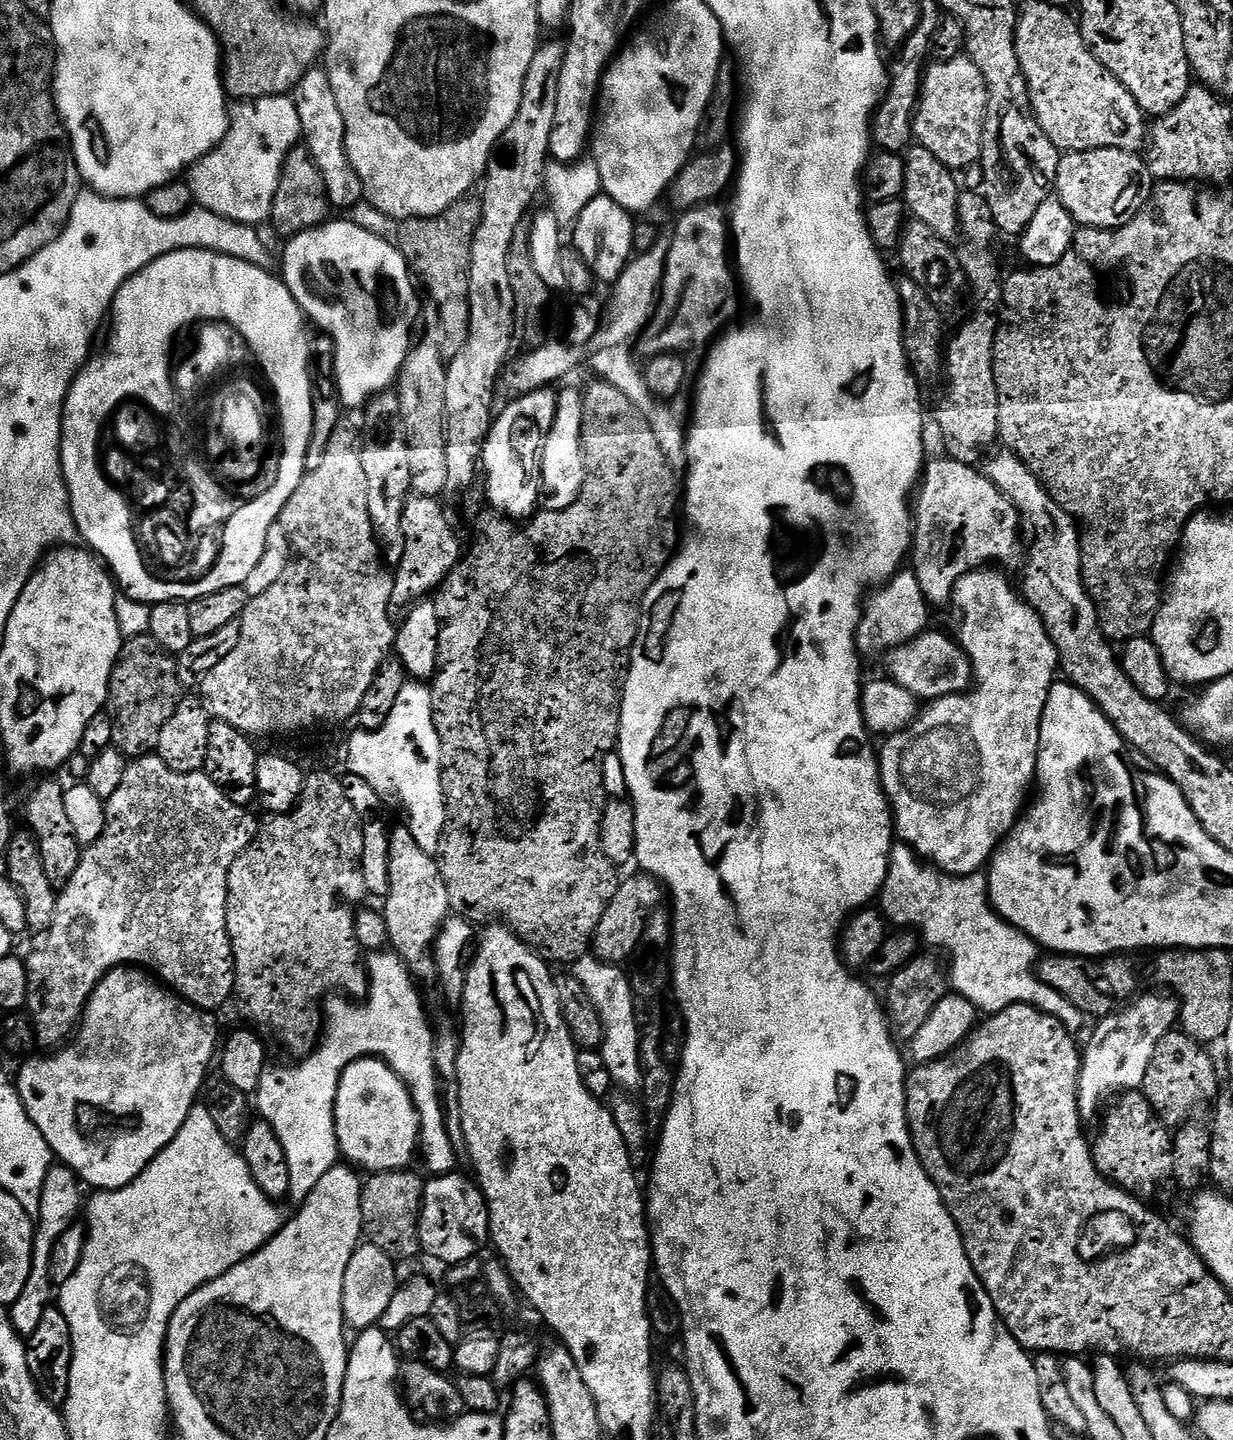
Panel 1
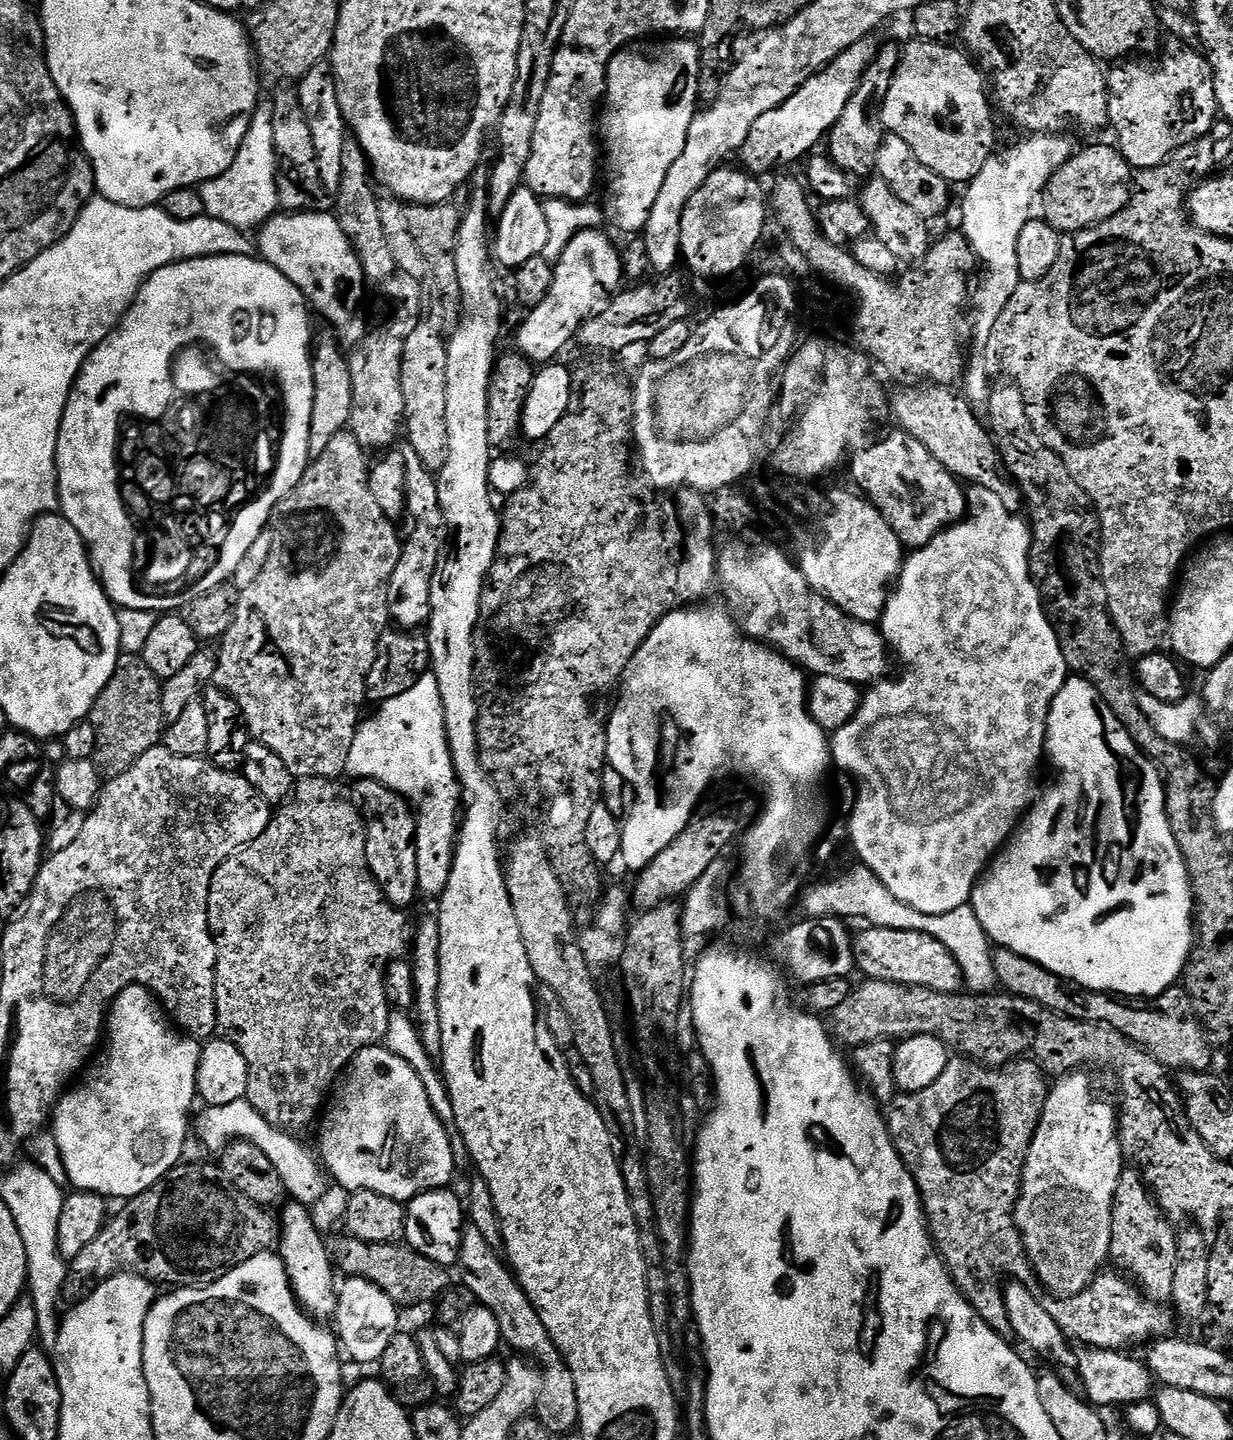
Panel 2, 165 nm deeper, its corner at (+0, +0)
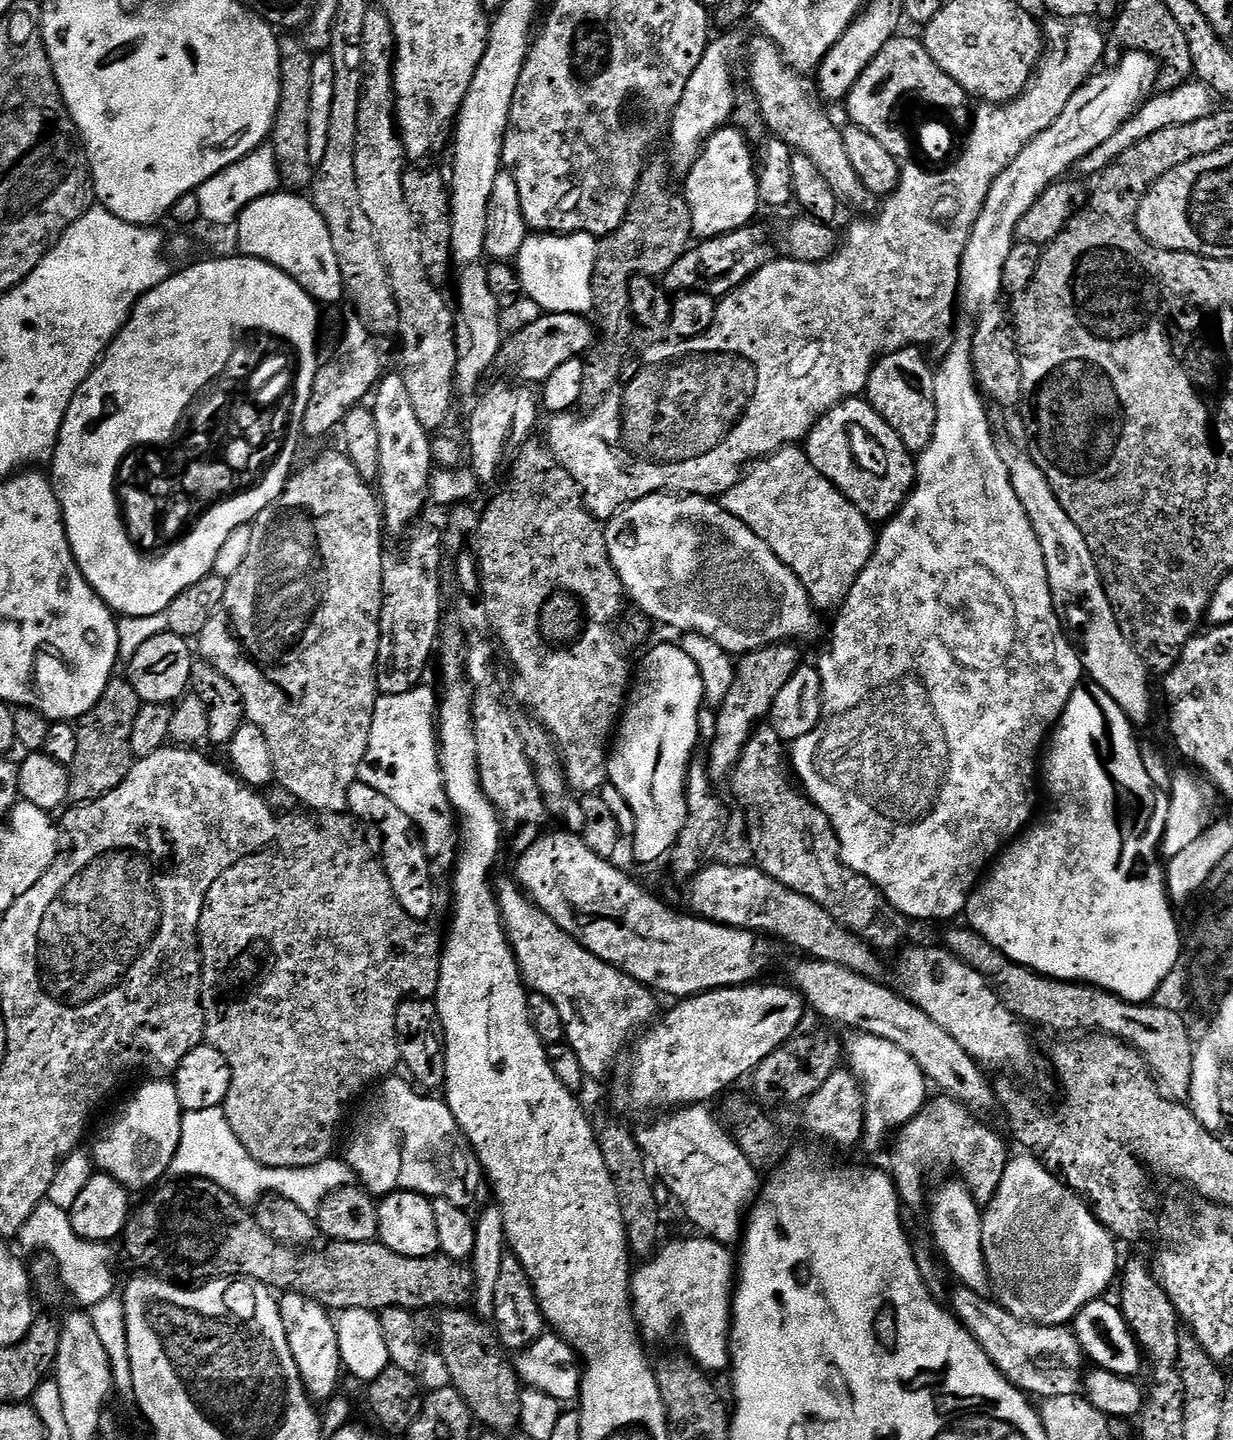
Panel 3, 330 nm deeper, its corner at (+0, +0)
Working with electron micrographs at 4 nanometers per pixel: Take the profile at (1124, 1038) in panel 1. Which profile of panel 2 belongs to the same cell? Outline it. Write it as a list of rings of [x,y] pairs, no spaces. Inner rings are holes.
[[[1084,1070],[1069,1072],[1057,1079],[1051,1085],[1048,1097],[1044,1103],[1044,1109],[1040,1115],[1040,1121],[1036,1127],[1034,1138],[1030,1142],[1028,1157],[1024,1163],[1024,1175],[1020,1178],[1020,1197],[1014,1209],[1016,1228],[1020,1231],[1020,1237],[1024,1243],[1024,1254],[1028,1258],[1031,1271],[1036,1271],[1036,1276],[1049,1288],[1056,1298],[1071,1298],[1086,1290],[1092,1281],[1100,1275],[1102,1269],[1109,1263],[1108,1251],[1112,1245],[1112,1207],[1114,1206],[1114,1190],[1118,1190],[1118,1178],[1124,1173],[1126,1157],[1120,1146],[1120,1129],[1118,1127],[1118,1108],[1115,1103],[1107,1104],[1099,1100],[1092,1093],[1092,1080],[1089,1073]]]

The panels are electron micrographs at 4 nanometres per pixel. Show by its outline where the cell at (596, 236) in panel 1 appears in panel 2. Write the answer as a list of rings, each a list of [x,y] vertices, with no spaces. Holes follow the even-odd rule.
[[[600,230],[590,232],[579,232],[570,238],[570,242],[562,250],[562,254],[555,257],[554,264],[556,269],[550,272],[550,287],[538,302],[536,308],[531,309],[527,313],[528,316],[520,324],[520,329],[516,332],[516,344],[519,355],[524,359],[532,361],[533,365],[543,366],[553,363],[557,359],[556,356],[568,343],[573,343],[580,331],[580,324],[593,313],[599,312],[605,304],[611,301],[617,292],[621,291],[622,283],[625,279],[624,269],[620,265],[620,253],[617,245],[614,246],[604,237],[605,233]]]

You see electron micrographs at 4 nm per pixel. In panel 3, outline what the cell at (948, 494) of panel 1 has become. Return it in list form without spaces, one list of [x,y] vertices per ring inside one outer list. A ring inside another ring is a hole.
[[[864,398],[841,400],[833,406],[808,433],[806,451],[814,470],[825,476],[866,519],[873,522],[891,520],[916,486],[916,460],[913,453],[908,451],[902,438]]]

